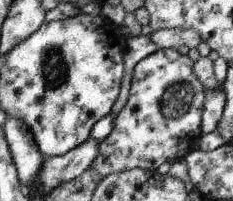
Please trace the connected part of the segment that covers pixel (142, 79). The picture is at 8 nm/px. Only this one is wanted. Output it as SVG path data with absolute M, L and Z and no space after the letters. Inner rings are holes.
M159 49L135 66L130 95L118 112L111 133L98 141L97 156L90 169L101 179L129 169L156 171L165 162L188 155L203 135L204 84L195 76L194 62L177 49Z

